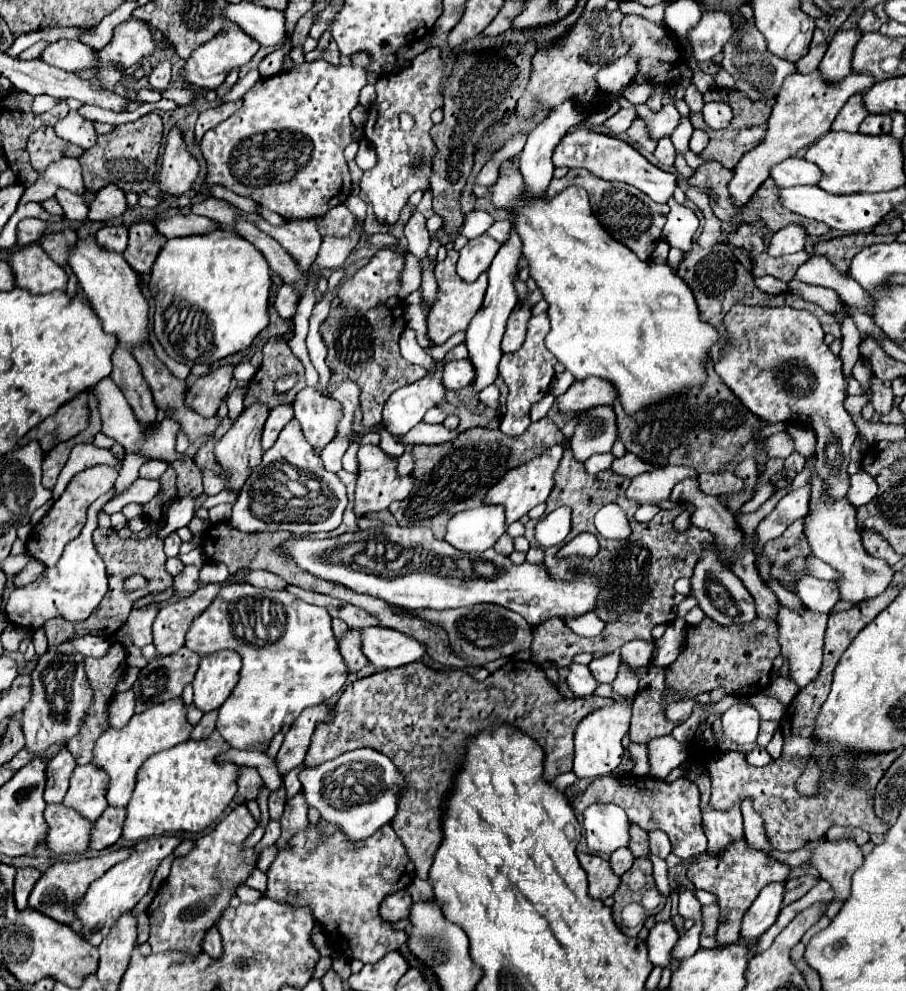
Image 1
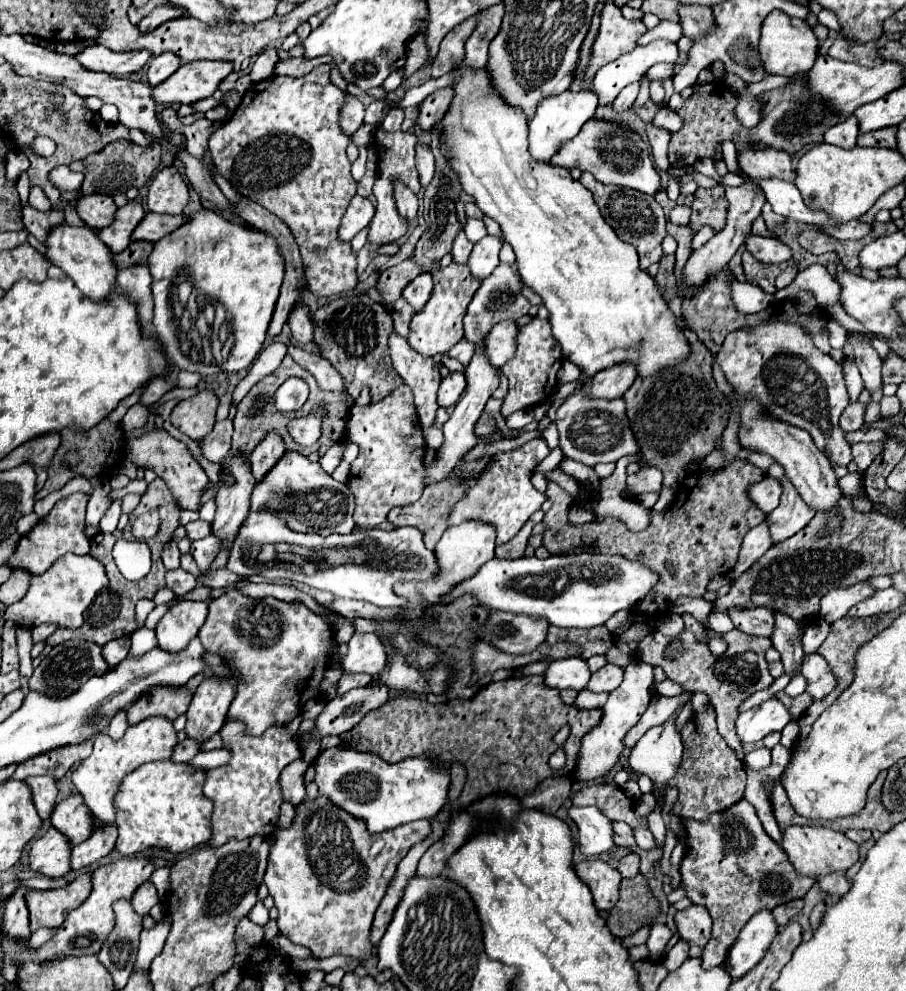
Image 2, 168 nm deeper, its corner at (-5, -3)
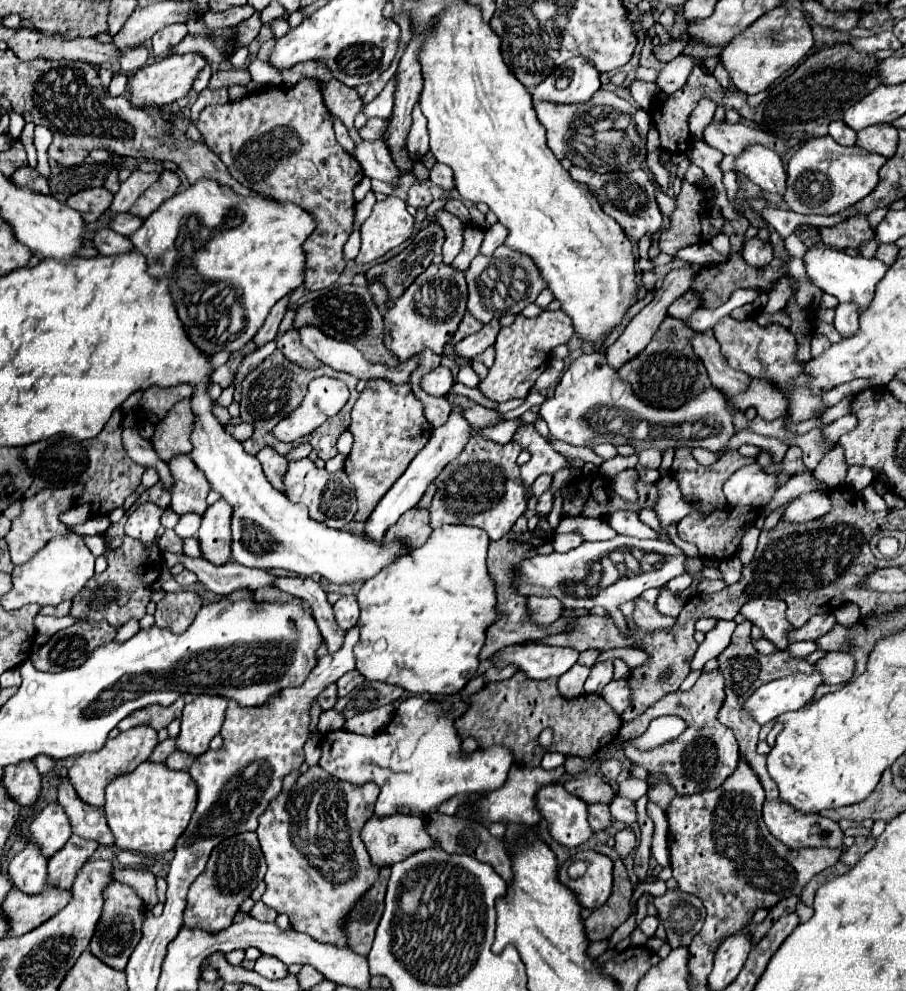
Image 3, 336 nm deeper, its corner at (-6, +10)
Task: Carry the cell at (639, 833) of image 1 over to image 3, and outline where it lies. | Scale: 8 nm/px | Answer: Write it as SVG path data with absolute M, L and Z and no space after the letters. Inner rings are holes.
M591 804L589 806L589 824L597 832L609 830L613 826L613 816L611 816L609 806L605 806L605 804Z

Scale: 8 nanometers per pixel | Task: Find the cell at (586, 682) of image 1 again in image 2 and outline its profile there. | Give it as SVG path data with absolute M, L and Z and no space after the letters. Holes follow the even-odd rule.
M560 659L560 661L552 661L546 667L544 673L544 685L546 687L554 687L554 689L576 689L582 691L588 685L590 679L590 671L584 659Z

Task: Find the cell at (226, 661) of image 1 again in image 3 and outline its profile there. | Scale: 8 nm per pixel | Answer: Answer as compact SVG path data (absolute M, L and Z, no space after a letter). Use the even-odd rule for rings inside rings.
M199 694L183 708L181 732L177 738L177 750L201 756L207 752L211 738L219 732L227 708L227 698Z

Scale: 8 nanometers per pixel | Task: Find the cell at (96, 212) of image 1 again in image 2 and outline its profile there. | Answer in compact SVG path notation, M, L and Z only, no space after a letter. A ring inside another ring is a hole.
M86 195L86 197L78 199L76 211L78 211L80 219L86 223L86 227L104 229L112 223L116 205L114 205L112 197L108 197L108 195Z

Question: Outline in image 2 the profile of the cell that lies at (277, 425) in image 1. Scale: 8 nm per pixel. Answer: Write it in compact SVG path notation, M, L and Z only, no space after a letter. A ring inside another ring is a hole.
M268 435L268 439L264 439L264 443L256 447L256 451L252 451L248 465L252 469L256 483L260 483L266 477L266 473L282 459L282 455L284 455L284 443L280 443L276 435Z

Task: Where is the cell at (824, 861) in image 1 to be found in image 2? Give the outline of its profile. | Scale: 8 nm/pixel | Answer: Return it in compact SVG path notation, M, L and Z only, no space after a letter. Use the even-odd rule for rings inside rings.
M792 825L784 829L780 849L786 853L788 861L794 865L796 871L802 875L826 875L834 871L846 871L858 861L858 845L850 841L844 833L826 829L826 827L798 827Z

